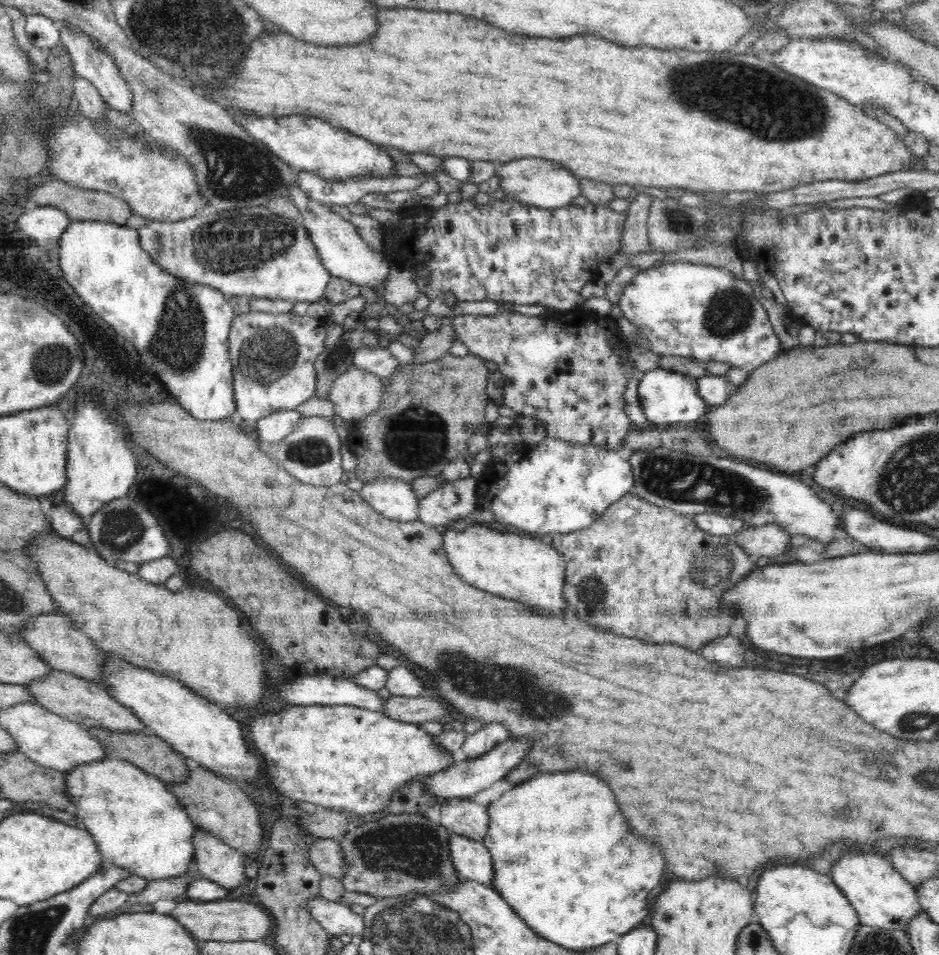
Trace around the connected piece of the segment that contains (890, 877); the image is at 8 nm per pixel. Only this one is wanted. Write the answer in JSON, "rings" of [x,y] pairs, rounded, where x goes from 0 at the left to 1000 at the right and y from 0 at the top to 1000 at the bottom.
{"rings":[[[899,892],[886,907],[884,917],[912,953],[917,968],[963,975],[967,966],[982,954],[976,928],[960,917],[948,898],[937,898],[935,894]]]}

